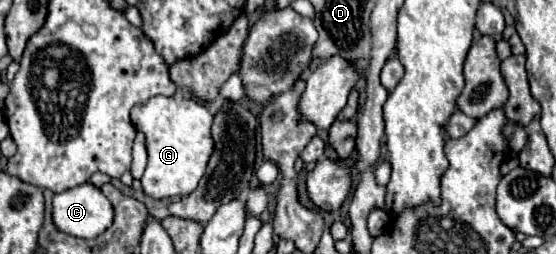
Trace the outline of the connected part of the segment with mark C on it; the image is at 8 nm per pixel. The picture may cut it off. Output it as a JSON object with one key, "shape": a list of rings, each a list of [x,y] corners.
{"shape":[[[86,182],[56,194],[52,216],[62,232],[76,238],[94,238],[112,224],[114,208],[98,186]]]}

